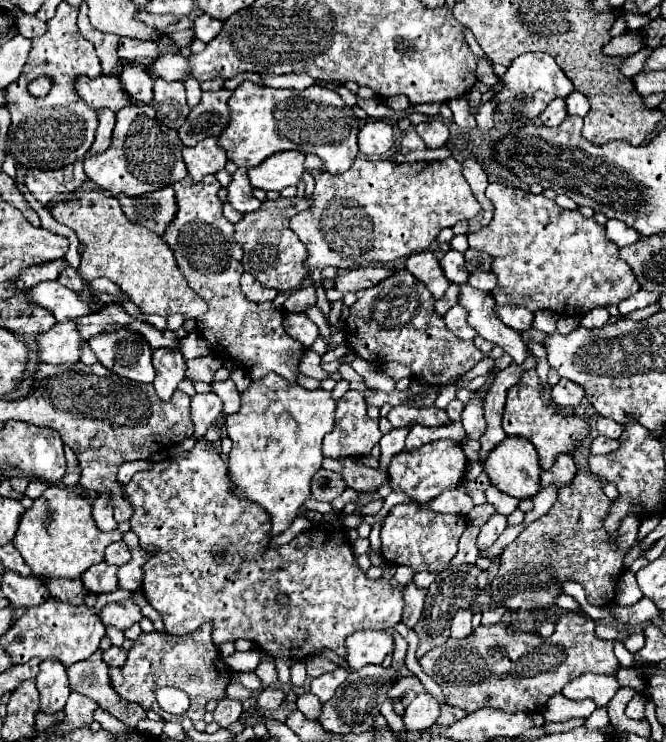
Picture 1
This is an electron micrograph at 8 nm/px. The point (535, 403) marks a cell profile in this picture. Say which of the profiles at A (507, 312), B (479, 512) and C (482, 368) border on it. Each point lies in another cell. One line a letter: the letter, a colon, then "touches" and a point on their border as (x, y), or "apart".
A: apart
B: apart
C: apart

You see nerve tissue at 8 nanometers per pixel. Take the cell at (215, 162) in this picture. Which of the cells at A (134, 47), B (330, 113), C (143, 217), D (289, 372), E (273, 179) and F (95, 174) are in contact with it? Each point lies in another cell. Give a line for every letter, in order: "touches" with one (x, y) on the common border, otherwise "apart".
A: apart
B: touches (222, 147)
C: apart
D: touches (201, 179)
E: apart
F: touches (184, 162)

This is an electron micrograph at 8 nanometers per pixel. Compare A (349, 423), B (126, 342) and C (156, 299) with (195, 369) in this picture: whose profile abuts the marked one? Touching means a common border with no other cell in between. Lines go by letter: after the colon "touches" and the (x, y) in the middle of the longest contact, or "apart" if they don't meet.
A: apart
B: apart
C: apart

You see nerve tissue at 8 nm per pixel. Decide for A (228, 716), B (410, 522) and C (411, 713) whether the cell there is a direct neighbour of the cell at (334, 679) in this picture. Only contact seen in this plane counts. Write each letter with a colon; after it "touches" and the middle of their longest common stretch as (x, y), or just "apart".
A: apart
B: apart
C: apart

